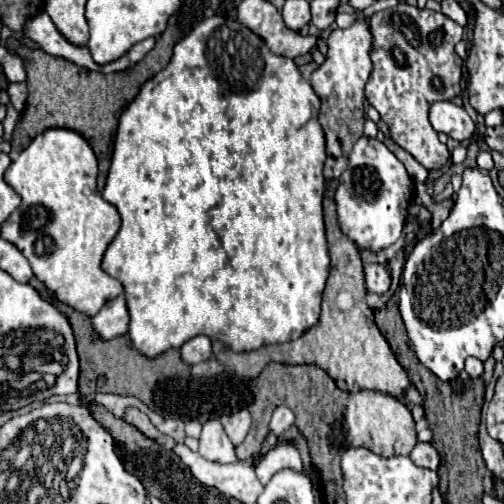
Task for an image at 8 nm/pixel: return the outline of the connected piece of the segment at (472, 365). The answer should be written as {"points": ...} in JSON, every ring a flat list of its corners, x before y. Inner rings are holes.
{"points":[[468,357,466,363,464,363,464,371,470,375,470,377,480,377,482,371,484,371,484,365,480,359,476,357]]}

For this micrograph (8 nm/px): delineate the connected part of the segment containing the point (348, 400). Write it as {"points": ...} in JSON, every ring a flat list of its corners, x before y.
{"points":[[380,391,344,395,344,439,352,447,368,447,376,455,408,455,418,441,412,413,398,399]]}

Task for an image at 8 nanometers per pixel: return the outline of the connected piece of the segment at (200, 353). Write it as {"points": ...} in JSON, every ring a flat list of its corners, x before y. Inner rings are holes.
{"points":[[204,335,200,337,194,337,190,341,186,341,180,349,182,353,182,359,188,363,188,365,196,365,196,363,202,363,206,359,212,357,212,341]]}

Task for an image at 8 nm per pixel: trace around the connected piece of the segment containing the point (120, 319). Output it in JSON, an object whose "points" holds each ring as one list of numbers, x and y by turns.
{"points":[[116,297,108,301,94,317,92,317,92,327,100,335,100,339,108,341,114,337,120,337,128,331,128,309,124,297]]}

